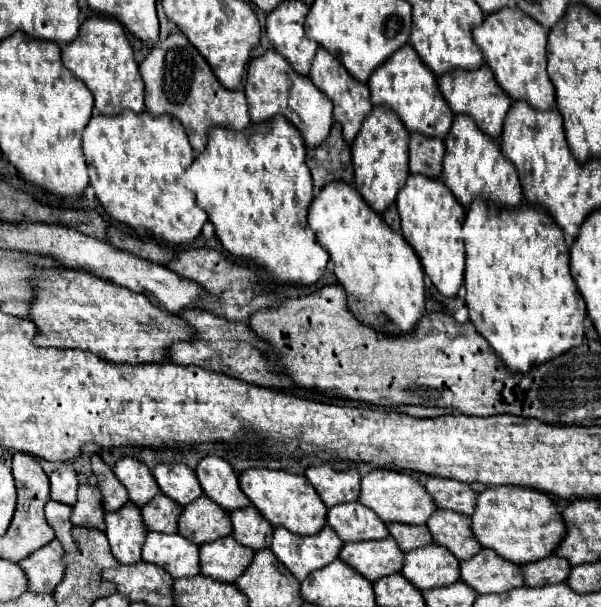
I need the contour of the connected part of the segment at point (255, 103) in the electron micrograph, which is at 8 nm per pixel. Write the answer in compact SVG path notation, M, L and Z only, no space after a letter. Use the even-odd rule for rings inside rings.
M268 50L264 56L250 62L244 92L248 100L248 112L254 124L268 122L274 116L284 116L300 130L308 148L316 148L318 144L322 144L322 140L326 140L332 126L332 102L324 98L320 90L316 90L308 76L300 76L298 72L294 72L286 58L278 52Z

